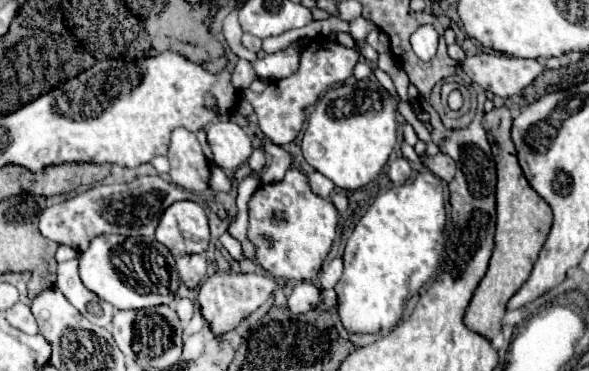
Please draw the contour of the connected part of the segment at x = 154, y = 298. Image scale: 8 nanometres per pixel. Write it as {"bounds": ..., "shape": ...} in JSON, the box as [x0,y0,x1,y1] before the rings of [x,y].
{"bounds":[78,234,180,310],"shape":[[[102,234],[96,236],[78,258],[78,274],[82,284],[98,298],[120,310],[138,310],[158,304],[170,304],[178,292],[180,280],[174,256],[154,238]]]}

